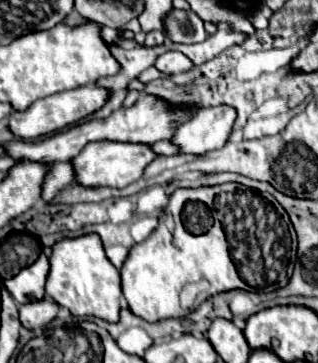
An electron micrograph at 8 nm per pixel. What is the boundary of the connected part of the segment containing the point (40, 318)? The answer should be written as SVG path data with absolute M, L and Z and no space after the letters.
M45 297L41 301L33 301L29 305L19 307L19 319L27 329L43 329L57 317L57 311L59 305L53 299Z

